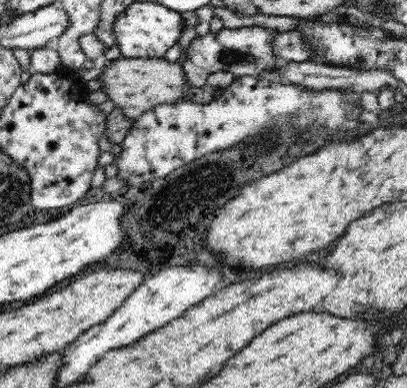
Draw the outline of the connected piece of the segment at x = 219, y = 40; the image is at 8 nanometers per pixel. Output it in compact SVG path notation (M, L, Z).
M248 26L236 29L223 28L214 35L209 32L191 42L182 61L186 83L192 87L203 87L207 78L216 71L227 71L235 77L251 76L271 78L271 73L280 70L287 61L274 52L277 29L262 26Z

